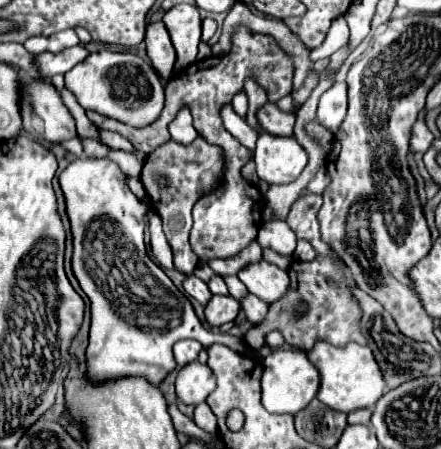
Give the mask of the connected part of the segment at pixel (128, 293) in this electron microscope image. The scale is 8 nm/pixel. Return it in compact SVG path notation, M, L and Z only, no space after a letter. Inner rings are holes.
M77 159L73 161L61 175L59 175L59 185L61 185L61 191L65 195L65 207L67 207L67 217L69 217L69 223L71 223L71 233L73 233L73 273L81 285L81 289L85 291L85 295L89 297L91 301L91 329L89 329L89 347L87 347L87 375L91 375L91 379L97 379L97 381L107 381L107 379L117 379L117 377L127 377L127 375L137 375L137 377L145 377L149 379L153 385L159 385L163 381L163 377L175 367L175 359L173 359L173 343L181 341L181 339L195 339L199 341L203 347L209 347L213 343L221 343L221 345L227 345L231 347L233 351L237 353L251 353L249 347L245 345L245 341L241 341L239 337L233 337L229 333L211 333L207 331L199 317L195 315L193 311L193 305L191 301L173 285L173 281L163 273L163 269L159 265L155 265L149 257L147 257L147 251L145 251L145 243L143 243L143 231L145 231L145 213L147 213L147 207L145 203L138 199L131 193L131 189L127 187L127 177L123 175L123 171L117 167L117 163L109 161L109 159Z

